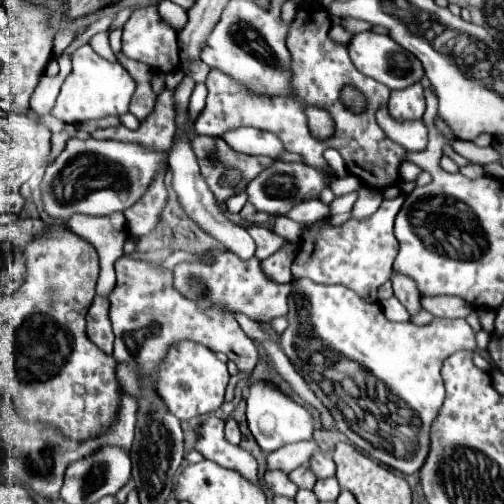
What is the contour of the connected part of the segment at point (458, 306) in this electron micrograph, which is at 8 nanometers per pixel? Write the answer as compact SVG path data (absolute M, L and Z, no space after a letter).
M422 298L422 308L436 318L466 318L472 312L462 298Z

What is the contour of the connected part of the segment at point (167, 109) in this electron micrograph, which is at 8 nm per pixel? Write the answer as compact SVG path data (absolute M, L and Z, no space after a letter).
M164 90L158 100L154 112L140 122L136 130L128 130L126 126L100 128L92 134L96 140L120 140L120 142L136 142L140 146L148 146L152 150L168 150L172 146L172 138L176 132L176 106L174 92Z

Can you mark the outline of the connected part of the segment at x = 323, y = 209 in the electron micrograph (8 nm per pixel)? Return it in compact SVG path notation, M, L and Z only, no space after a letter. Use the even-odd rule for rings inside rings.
M312 200L312 202L300 202L300 206L294 206L284 216L294 222L300 222L300 224L312 224L320 218L326 218L328 212L330 212L330 208L326 204L322 204L320 200Z

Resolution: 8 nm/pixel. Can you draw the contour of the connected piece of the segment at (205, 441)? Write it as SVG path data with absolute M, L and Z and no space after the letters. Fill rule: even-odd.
M210 416L196 428L196 446L198 452L206 454L206 459L220 464L222 468L240 472L248 482L258 486L258 464L250 452L232 445L224 437L224 420Z

